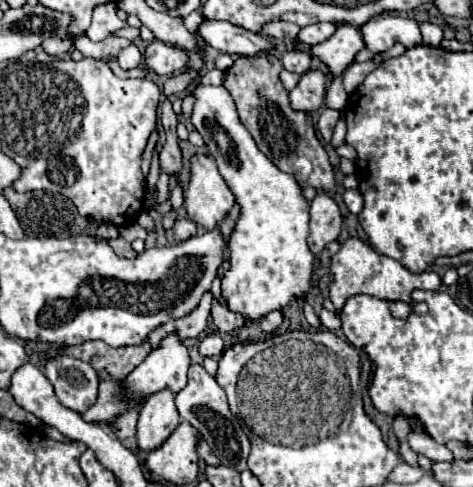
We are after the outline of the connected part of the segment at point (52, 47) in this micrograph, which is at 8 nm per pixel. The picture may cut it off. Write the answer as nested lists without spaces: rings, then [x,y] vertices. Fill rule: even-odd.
[[[48,38],[48,40],[42,44],[42,48],[44,48],[44,52],[48,52],[50,56],[56,56],[56,54],[64,54],[64,52],[68,50],[64,42],[58,42],[58,40],[54,40],[54,38]]]

